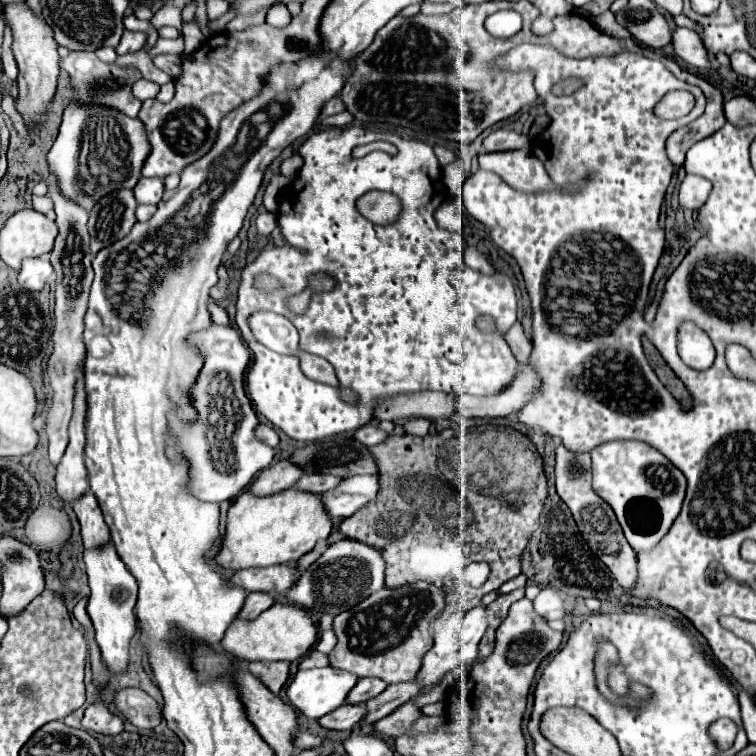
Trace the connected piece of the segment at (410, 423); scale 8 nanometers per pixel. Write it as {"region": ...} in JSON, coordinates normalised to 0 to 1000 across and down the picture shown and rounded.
{"region":[[[540,554],[534,560],[534,570],[537,573],[545,573],[545,575],[563,575],[566,573],[566,565],[569,565],[569,557],[566,554]]]}

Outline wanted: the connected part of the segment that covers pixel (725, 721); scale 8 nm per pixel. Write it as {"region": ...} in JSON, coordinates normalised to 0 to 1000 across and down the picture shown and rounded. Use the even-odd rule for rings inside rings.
{"region":[[[952,950],[947,956],[939,959],[937,970],[939,970],[942,975],[947,975],[947,980],[950,980],[950,985],[952,985],[955,991],[960,991],[960,988],[966,988],[966,985],[971,983],[971,975],[974,975],[974,970],[976,970],[976,959],[963,950]]]}

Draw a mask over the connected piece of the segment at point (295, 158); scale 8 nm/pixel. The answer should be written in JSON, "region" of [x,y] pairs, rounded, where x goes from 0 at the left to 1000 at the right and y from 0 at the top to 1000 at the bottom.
{"region":[[[389,202],[386,208],[381,208],[381,210],[373,213],[370,229],[376,229],[378,234],[384,234],[384,231],[392,231],[397,226],[397,221],[399,221],[399,208],[394,202]]]}

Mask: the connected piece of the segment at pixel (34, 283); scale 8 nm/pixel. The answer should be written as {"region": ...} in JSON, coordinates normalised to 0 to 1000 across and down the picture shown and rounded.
{"region":[[[63,340],[32,343],[32,351],[24,364],[24,374],[34,385],[56,385],[69,361],[71,361],[71,356],[69,356],[69,348],[63,345]]]}

